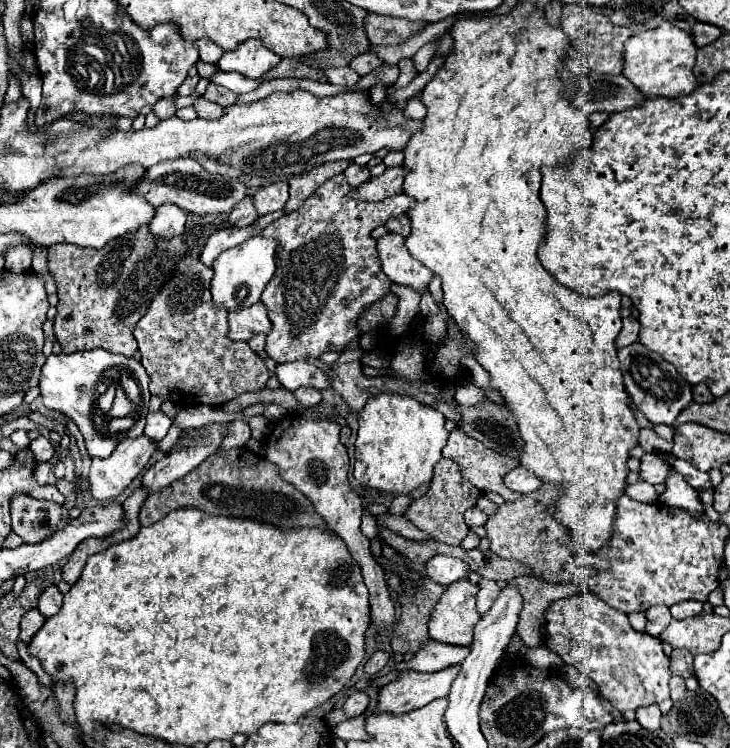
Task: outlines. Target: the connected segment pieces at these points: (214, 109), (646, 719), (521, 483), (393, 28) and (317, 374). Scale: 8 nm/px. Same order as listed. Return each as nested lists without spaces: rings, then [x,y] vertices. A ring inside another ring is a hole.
[[[197,98],[193,108],[197,110],[197,116],[201,116],[201,118],[219,118],[223,114],[223,108],[219,104],[207,102],[205,98]]]
[[[645,706],[637,710],[637,722],[651,732],[657,732],[661,726],[661,710],[657,706]]]
[[[521,466],[513,468],[511,472],[507,472],[503,480],[505,480],[505,486],[507,486],[509,490],[515,490],[515,492],[519,492],[519,494],[529,494],[529,492],[537,490],[537,488],[543,484],[535,474],[531,474],[529,470],[525,470],[525,468],[521,468]]]
[[[367,14],[365,18],[365,32],[371,44],[383,44],[383,46],[401,44],[421,28],[425,28],[423,22],[411,22],[381,14]]]
[[[287,362],[283,366],[277,366],[277,378],[283,388],[297,390],[301,386],[311,386],[317,390],[329,390],[331,382],[327,382],[325,372],[315,368],[309,362]]]

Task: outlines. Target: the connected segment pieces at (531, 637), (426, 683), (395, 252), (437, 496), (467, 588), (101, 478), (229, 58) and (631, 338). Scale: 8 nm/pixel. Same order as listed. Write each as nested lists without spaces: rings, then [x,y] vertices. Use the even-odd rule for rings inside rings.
[[[533,576],[513,578],[511,584],[515,584],[519,588],[523,600],[525,600],[521,618],[517,624],[517,636],[525,636],[525,646],[529,646],[529,648],[537,648],[541,644],[541,638],[543,638],[541,626],[545,622],[543,612],[545,612],[547,604],[581,592],[581,586],[575,586],[573,582],[561,582],[561,584],[555,582],[553,584],[553,582],[543,582],[541,578],[533,578]]]
[[[459,664],[423,674],[423,672],[401,672],[395,682],[389,682],[379,692],[379,704],[375,712],[409,712],[415,708],[423,708],[423,704],[433,702],[435,698],[443,698],[449,694],[451,682],[459,676]]]
[[[385,234],[377,240],[377,252],[381,258],[383,272],[389,276],[391,282],[399,286],[409,286],[419,294],[425,294],[429,282],[433,280],[433,272],[427,270],[421,262],[409,254],[405,240],[399,234]]]
[[[439,460],[435,464],[435,474],[433,474],[433,480],[431,480],[431,486],[429,486],[427,494],[413,500],[409,510],[403,516],[409,522],[413,522],[415,526],[419,526],[419,530],[427,532],[427,536],[431,540],[443,542],[443,544],[449,544],[449,546],[459,546],[461,540],[465,538],[465,534],[469,532],[469,526],[463,520],[463,512],[467,508],[475,506],[479,496],[481,496],[481,492],[475,490],[475,486],[471,486],[467,480],[463,480],[455,462]],[[449,488],[453,488],[453,492]]]
[[[467,578],[449,584],[431,614],[429,636],[439,642],[469,646],[473,642],[473,628],[481,618],[475,610],[477,592],[479,588]]]
[[[129,438],[117,444],[113,454],[105,460],[95,458],[89,470],[89,492],[95,500],[117,498],[131,480],[145,468],[157,444],[149,438]]]
[[[247,40],[237,50],[225,52],[217,62],[223,72],[239,72],[247,78],[261,78],[265,72],[275,68],[281,62],[281,56],[273,54],[259,40]]]
[[[623,318],[623,330],[615,340],[617,348],[625,348],[625,346],[633,344],[639,338],[639,328],[641,328],[641,324],[635,318]]]

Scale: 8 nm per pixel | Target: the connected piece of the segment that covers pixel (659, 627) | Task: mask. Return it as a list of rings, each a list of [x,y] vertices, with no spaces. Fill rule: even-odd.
[[[653,606],[645,614],[647,614],[645,632],[653,634],[653,636],[659,636],[671,622],[671,612],[667,606]]]

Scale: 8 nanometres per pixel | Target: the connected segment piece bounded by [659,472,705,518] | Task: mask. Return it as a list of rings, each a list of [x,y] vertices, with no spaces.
[[[671,474],[665,482],[667,490],[659,496],[659,502],[669,506],[669,508],[679,508],[679,510],[687,510],[693,518],[699,518],[705,514],[703,510],[703,502],[699,498],[699,494],[683,480],[681,474]]]

